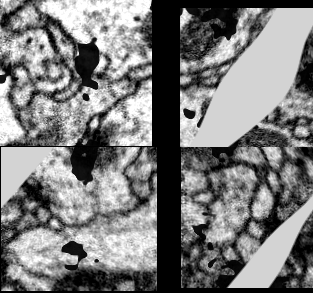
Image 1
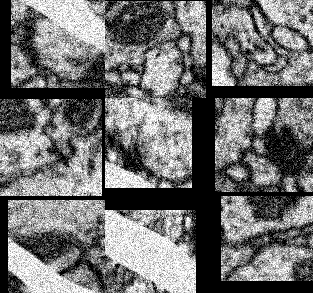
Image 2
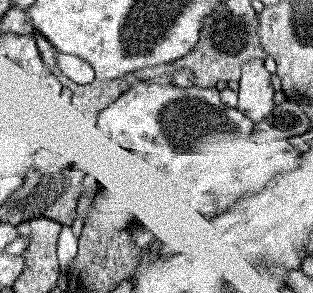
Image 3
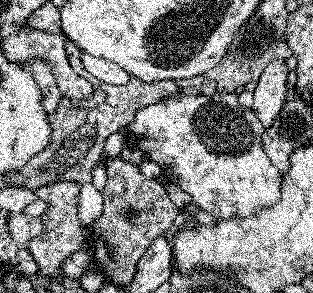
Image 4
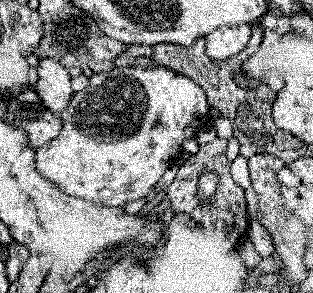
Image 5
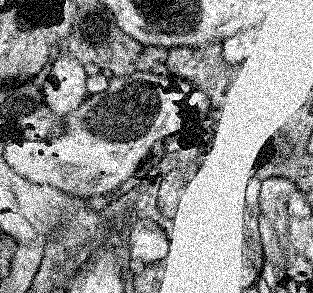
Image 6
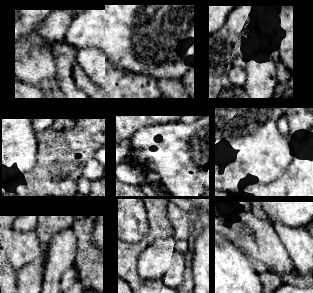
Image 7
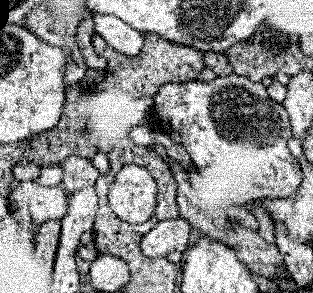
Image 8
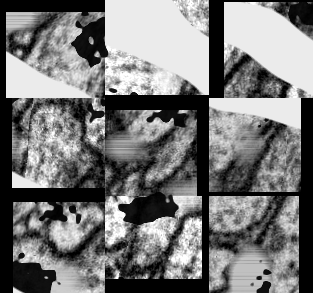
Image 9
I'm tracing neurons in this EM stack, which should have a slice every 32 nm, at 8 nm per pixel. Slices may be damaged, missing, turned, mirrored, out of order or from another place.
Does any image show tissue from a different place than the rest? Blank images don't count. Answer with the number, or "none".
9

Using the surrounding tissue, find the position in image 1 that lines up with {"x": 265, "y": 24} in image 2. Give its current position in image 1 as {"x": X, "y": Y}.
{"x": 66, "y": 44}

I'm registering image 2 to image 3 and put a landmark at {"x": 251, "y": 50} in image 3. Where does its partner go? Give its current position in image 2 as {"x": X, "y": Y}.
{"x": 163, "y": 36}

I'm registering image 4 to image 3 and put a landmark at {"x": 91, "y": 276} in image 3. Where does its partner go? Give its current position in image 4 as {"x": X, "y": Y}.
{"x": 123, "y": 236}

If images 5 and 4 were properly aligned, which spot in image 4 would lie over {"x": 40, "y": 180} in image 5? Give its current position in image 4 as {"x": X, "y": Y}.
{"x": 277, "y": 211}

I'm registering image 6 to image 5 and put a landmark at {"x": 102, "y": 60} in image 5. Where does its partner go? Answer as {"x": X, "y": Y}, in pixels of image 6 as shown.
{"x": 121, "y": 60}

